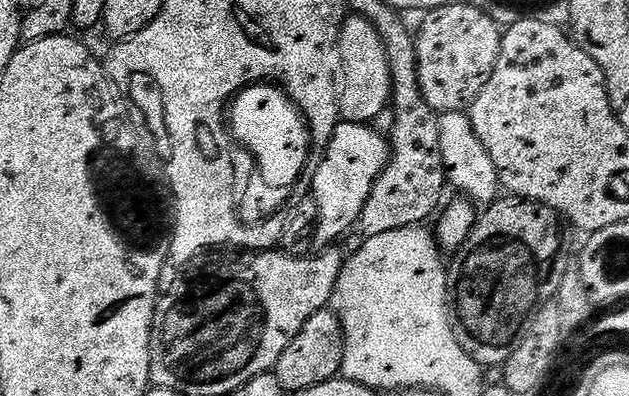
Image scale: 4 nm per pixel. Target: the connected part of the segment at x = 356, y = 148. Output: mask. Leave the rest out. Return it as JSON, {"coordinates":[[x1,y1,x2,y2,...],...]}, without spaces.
{"coordinates":[[340,121,335,127,311,185,311,194,319,209,319,227,315,233,316,247,327,248,338,243,335,241,350,226,354,227,358,223,365,208,365,200,369,200,375,182,387,166,388,157,388,139,378,134,371,125]]}

